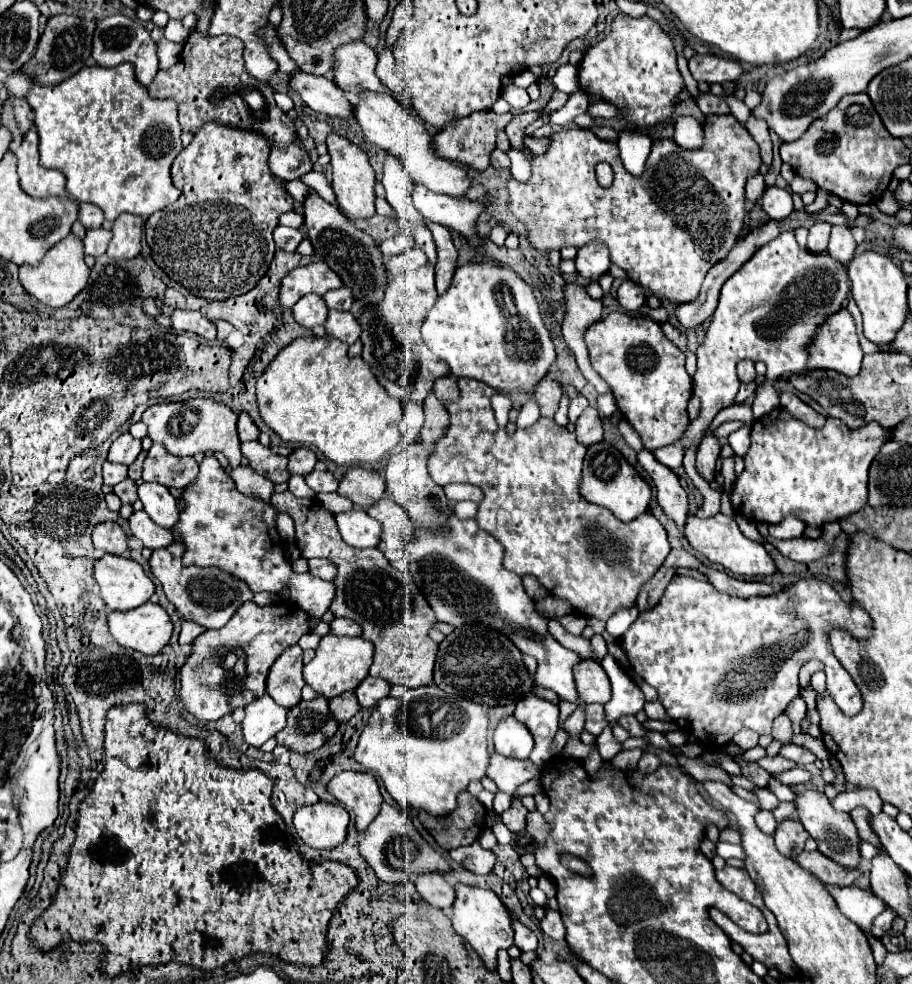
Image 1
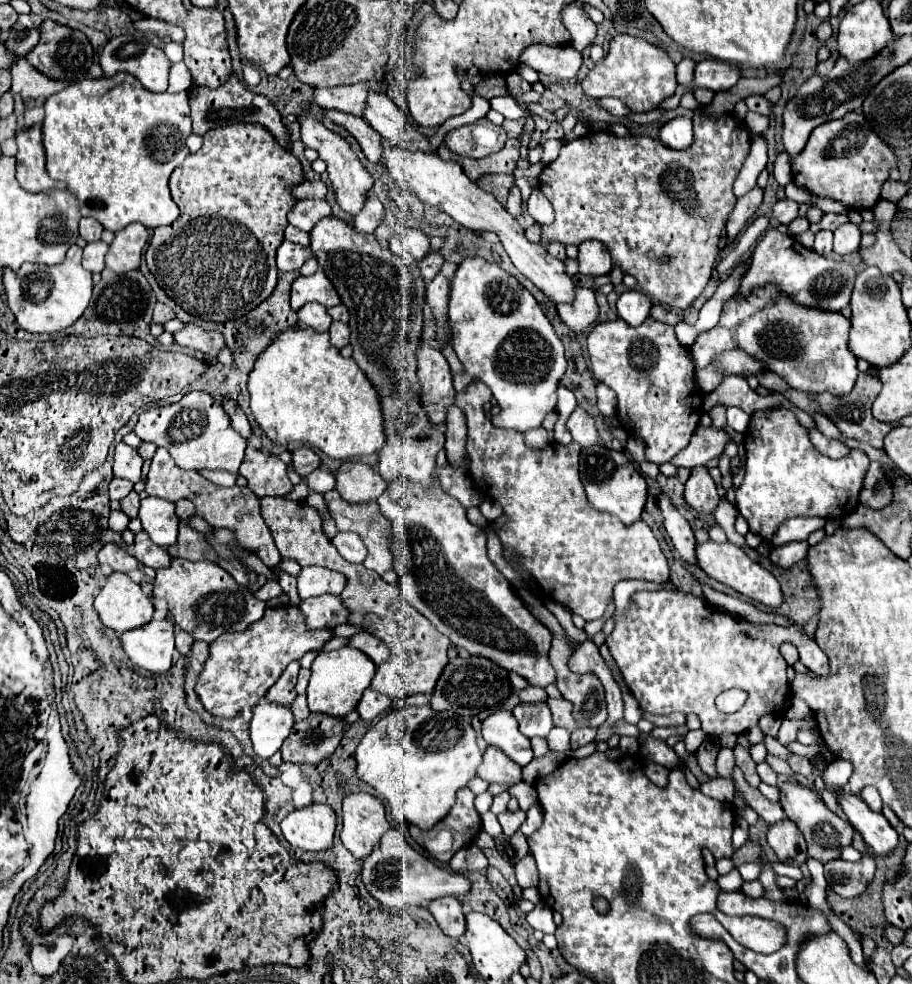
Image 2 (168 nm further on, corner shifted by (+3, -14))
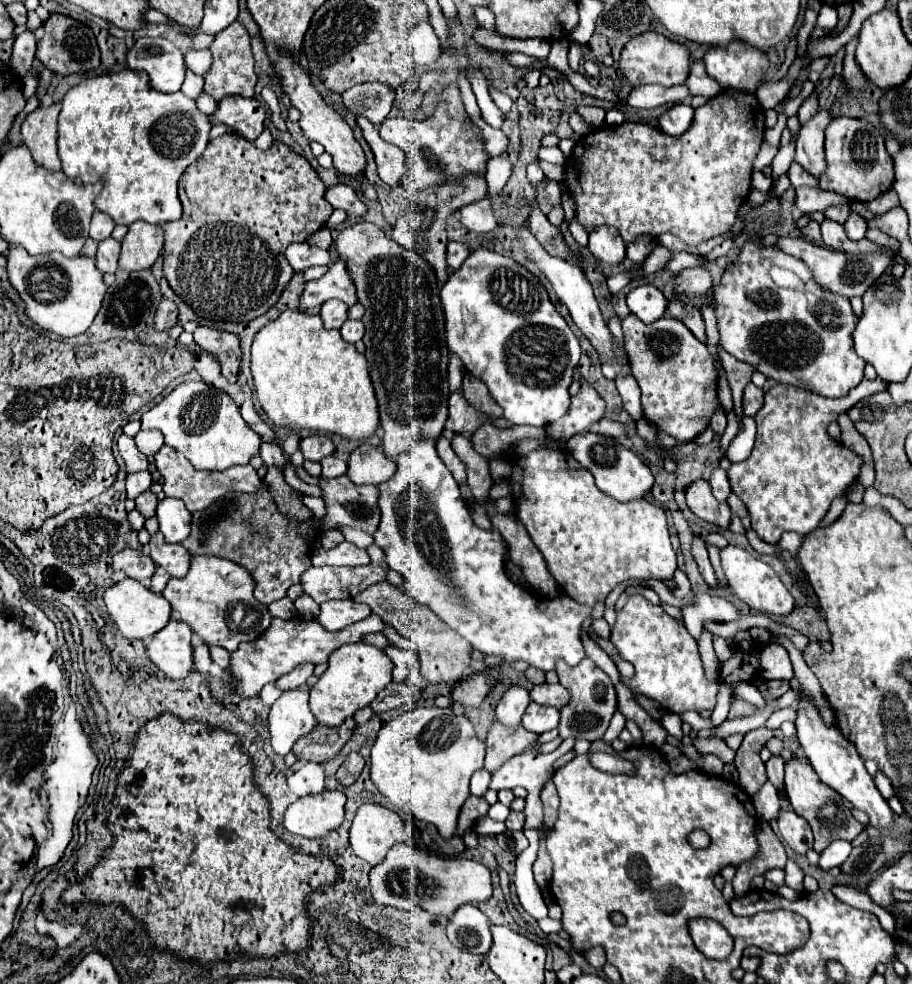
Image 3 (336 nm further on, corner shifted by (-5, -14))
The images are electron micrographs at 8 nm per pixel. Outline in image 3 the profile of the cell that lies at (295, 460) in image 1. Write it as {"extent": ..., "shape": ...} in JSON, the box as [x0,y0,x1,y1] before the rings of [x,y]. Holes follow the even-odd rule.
{"extent":[301,436,335,462],"shape":[[[307,436],[301,440],[301,452],[305,460],[313,460],[313,462],[321,462],[325,456],[331,456],[335,452],[333,442],[329,436]]]}

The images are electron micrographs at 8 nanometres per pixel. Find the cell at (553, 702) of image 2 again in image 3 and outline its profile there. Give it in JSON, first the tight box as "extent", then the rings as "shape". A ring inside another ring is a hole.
{"extent":[531,684,569,708],"shape":[[[543,684],[543,686],[535,686],[531,688],[531,700],[539,702],[539,704],[547,704],[547,706],[555,706],[555,708],[563,708],[569,702],[569,692],[565,686],[561,684]]]}

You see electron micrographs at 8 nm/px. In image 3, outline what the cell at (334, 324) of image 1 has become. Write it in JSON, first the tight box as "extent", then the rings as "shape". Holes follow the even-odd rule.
{"extent":[341,320,365,344],"shape":[[[347,320],[343,326],[341,326],[341,336],[343,340],[355,344],[357,340],[363,338],[363,332],[365,332],[365,326],[361,320]]]}

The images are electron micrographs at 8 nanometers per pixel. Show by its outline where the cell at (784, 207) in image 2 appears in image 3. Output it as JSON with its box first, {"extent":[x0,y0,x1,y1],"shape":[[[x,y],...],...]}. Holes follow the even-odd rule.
{"extent":[795,188,847,214],"shape":[[[801,188],[797,190],[795,196],[795,206],[803,212],[803,214],[813,214],[813,212],[823,212],[827,206],[835,206],[847,202],[845,196],[839,194],[829,194],[823,190],[809,190],[809,188]]]}

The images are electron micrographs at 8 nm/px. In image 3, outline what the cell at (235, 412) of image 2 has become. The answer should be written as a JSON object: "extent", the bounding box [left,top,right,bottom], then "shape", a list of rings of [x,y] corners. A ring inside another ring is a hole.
{"extent":[193,326,241,384],"shape":[[[197,326],[193,336],[197,346],[211,352],[221,362],[221,374],[229,380],[229,384],[237,384],[237,374],[241,368],[241,348],[237,336],[209,326]]]}

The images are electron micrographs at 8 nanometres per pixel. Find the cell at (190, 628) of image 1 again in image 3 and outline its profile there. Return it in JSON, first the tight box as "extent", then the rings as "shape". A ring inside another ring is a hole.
{"extent":[211,646,229,668],"shape":[[[211,646],[211,660],[217,662],[221,668],[227,668],[229,666],[229,652],[221,646]]]}

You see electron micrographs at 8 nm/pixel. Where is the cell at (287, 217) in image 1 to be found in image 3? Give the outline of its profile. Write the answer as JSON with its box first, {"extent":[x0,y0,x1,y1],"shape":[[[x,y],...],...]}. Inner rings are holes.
{"extent":[307,228,333,250],"shape":[[[321,228],[321,230],[317,230],[315,234],[311,234],[311,236],[307,238],[307,242],[309,242],[311,246],[319,246],[319,248],[329,250],[329,246],[331,246],[333,238],[331,238],[331,232],[329,232],[327,228]]]}

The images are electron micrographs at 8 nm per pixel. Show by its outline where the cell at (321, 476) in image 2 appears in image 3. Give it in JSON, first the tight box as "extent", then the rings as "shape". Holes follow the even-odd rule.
{"extent":[321,456,347,478],"shape":[[[327,456],[327,458],[323,458],[323,462],[321,462],[321,478],[339,478],[339,476],[343,476],[345,474],[345,470],[347,470],[347,462],[345,460],[341,460],[341,458],[335,458],[335,456]]]}

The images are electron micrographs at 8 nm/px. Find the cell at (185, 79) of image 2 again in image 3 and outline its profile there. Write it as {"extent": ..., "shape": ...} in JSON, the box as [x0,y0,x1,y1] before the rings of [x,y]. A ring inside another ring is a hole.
{"extent":[181,70,203,98],"shape":[[[185,70],[185,82],[181,86],[181,92],[189,98],[195,98],[199,92],[203,92],[203,78],[191,70]]]}

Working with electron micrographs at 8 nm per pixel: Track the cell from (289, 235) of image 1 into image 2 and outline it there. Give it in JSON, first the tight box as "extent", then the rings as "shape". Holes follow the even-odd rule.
{"extent":[277,242,309,272],"shape":[[[283,242],[277,248],[277,268],[281,272],[289,272],[289,270],[299,270],[303,266],[303,262],[309,258],[309,250],[303,248],[301,244],[293,244],[293,242]]]}

